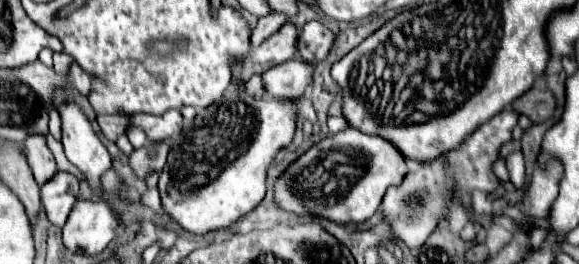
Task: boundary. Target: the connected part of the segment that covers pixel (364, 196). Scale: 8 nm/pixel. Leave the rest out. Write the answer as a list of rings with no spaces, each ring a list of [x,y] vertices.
[[[346,128],[308,148],[276,178],[274,204],[298,216],[316,216],[334,224],[358,224],[378,210],[386,188],[400,184],[406,172],[402,154],[388,140]]]

